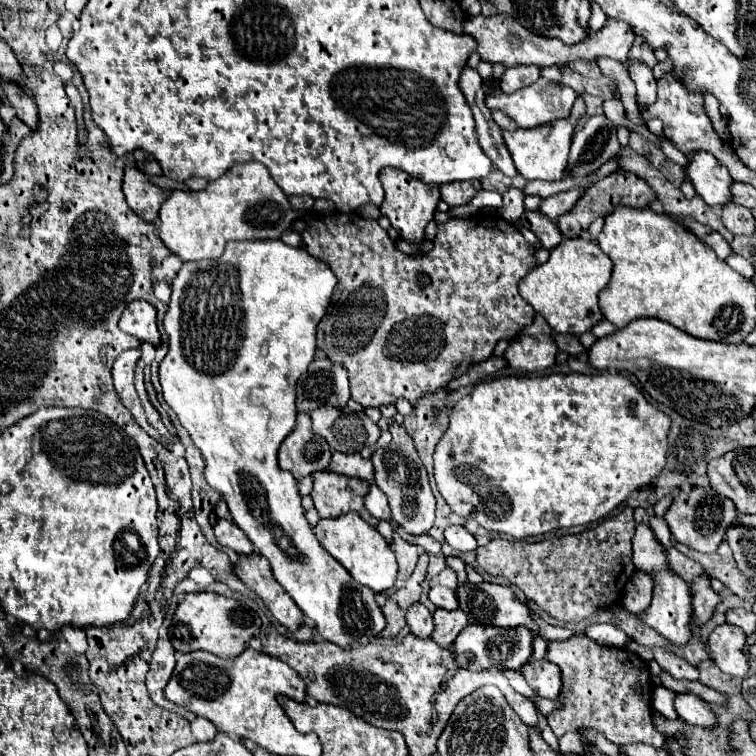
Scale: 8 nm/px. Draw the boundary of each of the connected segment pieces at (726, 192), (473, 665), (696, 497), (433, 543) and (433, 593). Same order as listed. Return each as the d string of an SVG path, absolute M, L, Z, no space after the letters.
M694 152L690 156L690 164L686 166L686 174L696 188L696 194L708 206L724 206L732 202L732 182L734 178L728 174L728 168L722 166L708 152Z
M470 624L458 634L458 638L454 642L454 646L456 646L454 656L460 666L470 668L470 670L486 670L486 668L518 670L532 656L532 640L534 640L532 630L524 630L524 626L512 628L512 630L500 630L496 626Z
M692 486L688 492L680 490L672 502L672 506L666 510L664 514L670 532L674 534L674 538L682 544L686 544L688 548L694 548L698 552L716 552L720 542L724 540L726 528L738 520L738 512L736 506L730 498L724 498L722 494L716 494L712 488L700 488L700 486Z
M424 534L424 536L416 538L416 540L418 540L418 546L422 546L426 552L432 552L432 554L440 552L440 548L442 548L442 544L438 540L434 540L432 536L428 536L428 534Z
M432 586L430 592L428 592L428 598L434 606L438 608L458 608L458 602L456 602L456 596L454 596L454 590L446 588L446 586Z

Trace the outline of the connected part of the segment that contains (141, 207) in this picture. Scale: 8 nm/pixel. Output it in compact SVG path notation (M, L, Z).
M126 166L124 174L124 194L130 208L144 218L146 222L154 222L158 218L158 210L166 200L162 188L152 184L142 170L136 166Z

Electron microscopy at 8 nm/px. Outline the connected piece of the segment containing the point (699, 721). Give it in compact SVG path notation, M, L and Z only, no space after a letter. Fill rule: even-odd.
M690 692L676 694L674 708L676 708L676 714L688 724L694 724L694 726L700 726L700 728L708 728L708 730L716 728L716 714L696 694L690 694Z

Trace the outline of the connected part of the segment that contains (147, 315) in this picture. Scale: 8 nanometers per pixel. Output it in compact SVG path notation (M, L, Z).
M134 300L128 308L124 308L120 318L120 330L154 346L160 346L162 342L156 324L156 308L144 300Z

